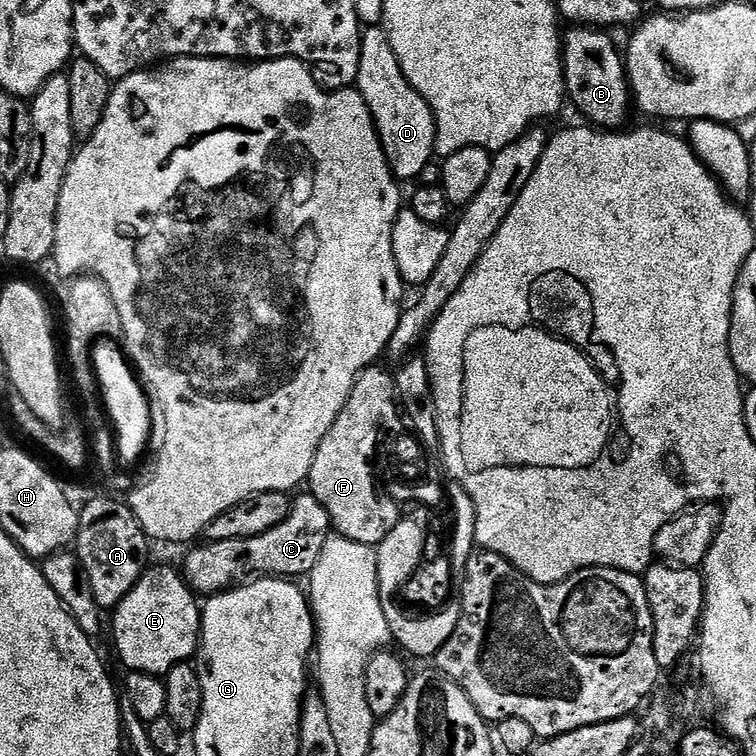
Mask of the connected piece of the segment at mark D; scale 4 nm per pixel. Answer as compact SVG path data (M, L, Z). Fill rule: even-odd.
M368 26L363 29L354 84L370 110L372 121L376 123L376 133L380 135L380 144L384 147L384 156L393 176L400 182L415 181L423 168L434 160L435 118L422 94L418 94L418 90L414 90L402 74L402 66L398 66L398 58L383 27Z

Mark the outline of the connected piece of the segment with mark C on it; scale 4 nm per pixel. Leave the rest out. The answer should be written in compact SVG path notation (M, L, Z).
M310 494L303 495L292 500L292 513L266 534L245 540L204 542L201 548L194 549L185 558L182 567L182 575L188 581L188 587L207 598L235 588L249 578L304 578L311 574L333 526L322 502Z

